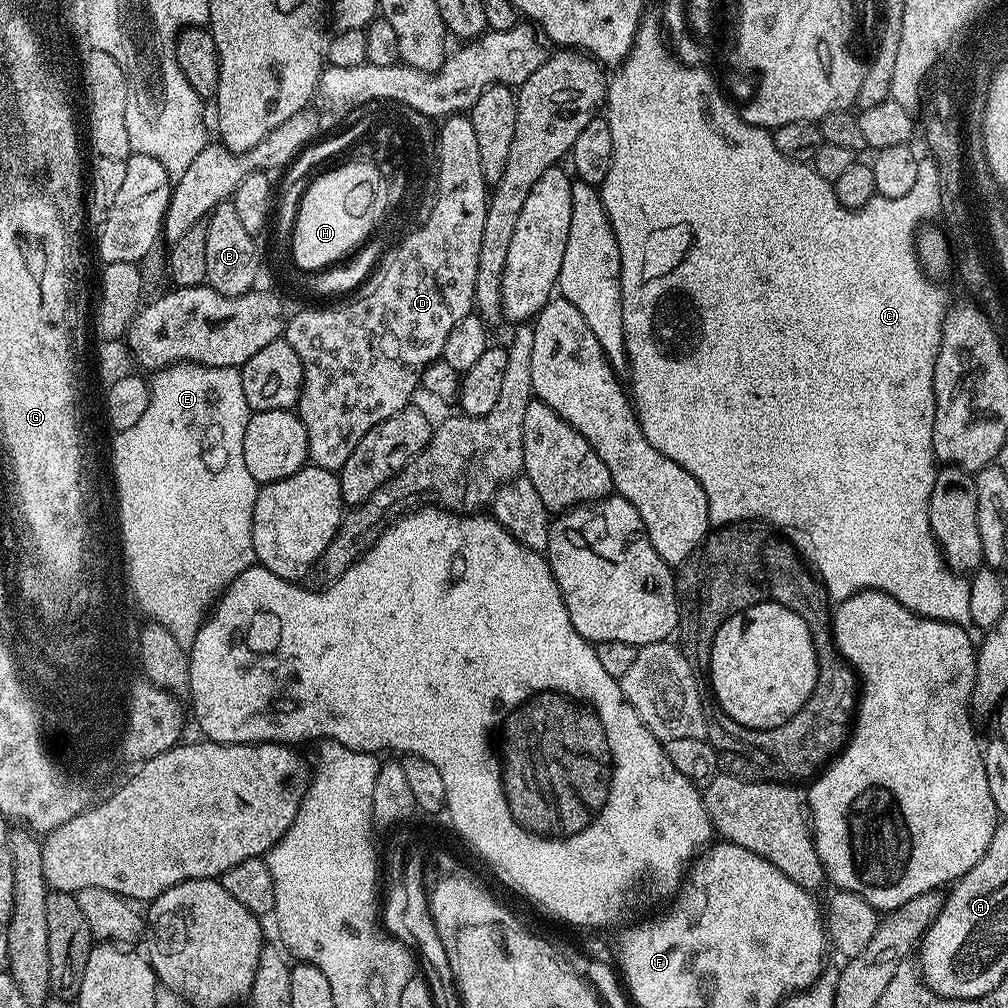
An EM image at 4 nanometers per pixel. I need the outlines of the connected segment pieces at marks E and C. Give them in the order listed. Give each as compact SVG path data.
M169 364L161 374L158 382L158 394L150 398L150 406L146 406L146 414L134 422L134 434L120 436L118 442L118 470L120 471L120 500L124 504L126 522L118 531L120 544L124 547L124 572L128 575L128 584L132 587L131 599L143 602L148 608L149 621L165 627L182 645L191 645L198 634L201 624L209 615L224 589L229 588L234 578L247 568L256 564L254 542L252 541L252 515L258 485L256 479L246 470L246 458L242 458L242 438L246 438L246 422L250 409L242 394L242 378L240 368L207 368L205 364Z
M651 14L645 15L640 21L636 37L632 43L632 49L624 63L615 69L616 77L609 79L606 84L606 119L610 126L610 138L614 138L614 158L610 162L610 171L606 178L598 185L598 191L602 202L606 206L606 214L610 218L610 226L618 238L618 250L620 251L620 285L622 286L622 330L626 334L626 354L628 355L628 372L632 376L632 388L630 384L630 396L634 401L636 416L642 426L642 434L646 434L646 442L658 450L670 462L678 462L682 470L694 474L698 478L698 486L706 490L706 502L708 503L708 519L713 525L727 526L741 522L763 522L765 525L777 528L779 535L796 548L805 561L810 565L826 592L833 601L839 602L850 598L856 592L871 590L885 592L894 597L906 610L910 610L919 616L925 616L931 620L941 620L961 626L972 624L970 612L969 581L963 575L957 574L944 563L944 556L940 553L940 547L936 545L934 534L930 530L930 518L928 507L930 506L930 494L936 481L938 461L934 454L934 418L936 417L936 399L934 398L934 366L938 358L938 350L942 342L942 330L944 318L950 311L950 304L944 301L944 292L935 284L933 277L926 274L926 269L920 263L920 257L916 255L916 242L918 229L921 227L920 220L928 220L935 212L941 211L940 187L921 186L916 184L905 194L903 198L886 198L876 196L866 206L861 208L847 208L838 202L838 198L832 189L833 181L822 178L811 163L803 164L797 160L786 158L778 146L774 146L772 132L767 128L759 128L740 117L739 111L720 93L716 85L717 77L707 72L701 66L693 66L681 62L674 55L673 49L664 45L665 33L662 24Z

